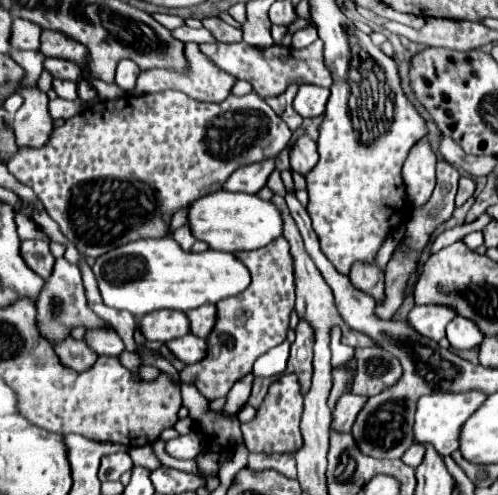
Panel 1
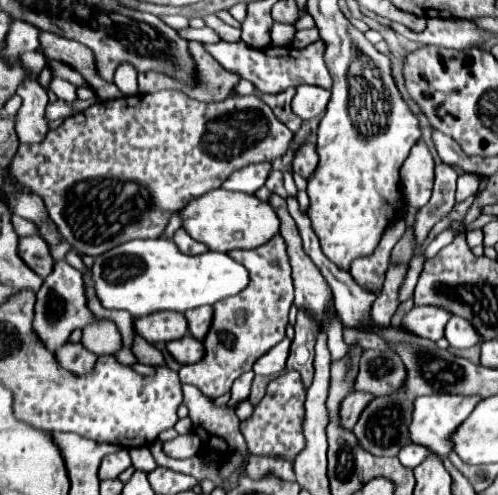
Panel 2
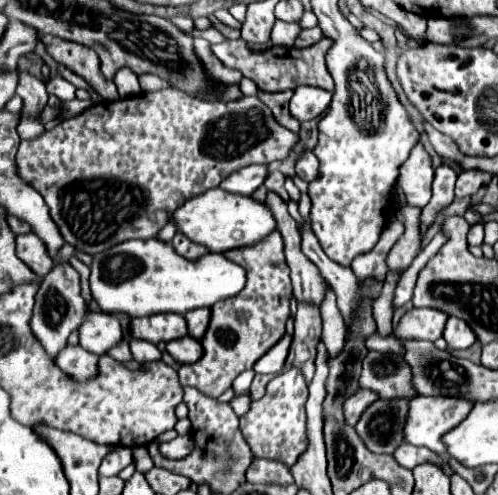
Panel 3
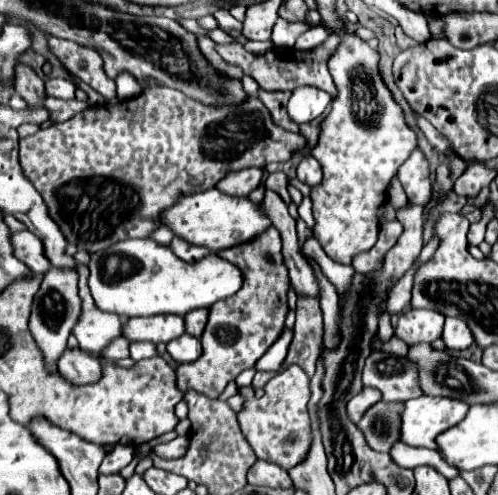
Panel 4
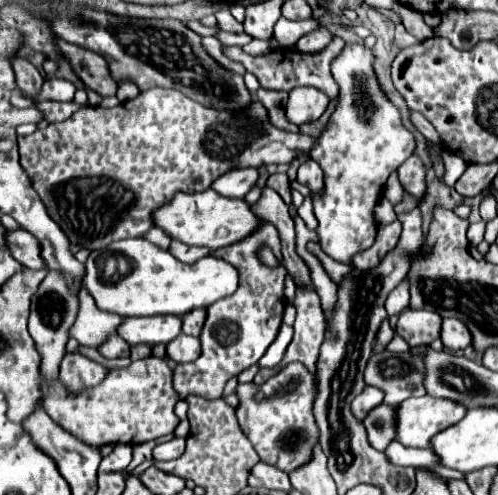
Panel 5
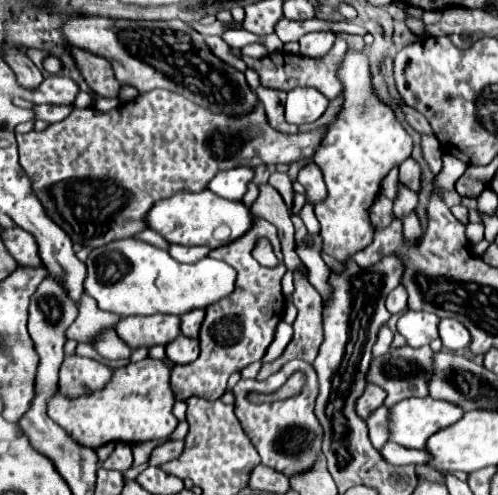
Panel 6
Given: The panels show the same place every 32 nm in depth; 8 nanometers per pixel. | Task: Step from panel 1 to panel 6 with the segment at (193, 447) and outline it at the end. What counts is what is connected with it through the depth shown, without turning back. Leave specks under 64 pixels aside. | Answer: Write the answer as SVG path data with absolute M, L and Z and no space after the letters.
M168 440L160 446L154 448L152 456L150 456L150 466L160 466L164 462L170 462L174 458L178 458L184 450L184 442L182 440Z

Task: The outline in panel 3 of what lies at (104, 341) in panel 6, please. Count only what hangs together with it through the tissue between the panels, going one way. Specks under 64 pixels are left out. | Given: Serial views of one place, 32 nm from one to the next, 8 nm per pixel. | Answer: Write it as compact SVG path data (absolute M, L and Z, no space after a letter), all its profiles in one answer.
M122 340L116 348L112 348L112 350L108 352L108 356L112 356L112 358L114 358L114 360L118 360L118 362L130 362L130 360L132 360L132 354L130 354L128 342L126 342L126 340Z

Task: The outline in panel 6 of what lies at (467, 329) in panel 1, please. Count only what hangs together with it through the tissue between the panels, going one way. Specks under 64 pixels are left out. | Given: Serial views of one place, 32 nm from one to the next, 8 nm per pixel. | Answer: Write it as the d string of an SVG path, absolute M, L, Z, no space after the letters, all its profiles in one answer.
M444 318L440 322L440 340L448 350L462 350L470 344L470 332L454 318Z

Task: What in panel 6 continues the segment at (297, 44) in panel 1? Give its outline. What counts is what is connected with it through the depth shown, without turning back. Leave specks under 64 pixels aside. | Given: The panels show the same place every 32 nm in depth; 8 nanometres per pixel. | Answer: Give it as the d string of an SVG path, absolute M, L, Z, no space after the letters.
M328 30L310 32L310 34L306 34L306 36L302 36L302 38L298 40L298 44L300 44L300 54L312 56L312 58L324 56L324 54L332 48L334 38L336 38L334 32L328 32Z

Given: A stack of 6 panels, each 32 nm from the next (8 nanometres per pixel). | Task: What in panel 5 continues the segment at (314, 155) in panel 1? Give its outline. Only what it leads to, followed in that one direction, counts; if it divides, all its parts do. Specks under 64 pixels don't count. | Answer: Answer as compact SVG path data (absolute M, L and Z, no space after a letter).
M306 160L298 168L298 182L300 184L306 184L312 192L320 192L320 188L324 188L322 168L314 160Z

